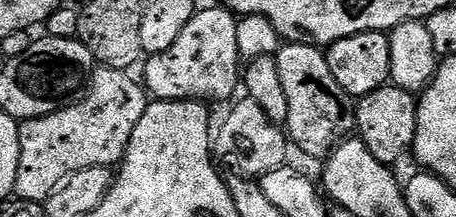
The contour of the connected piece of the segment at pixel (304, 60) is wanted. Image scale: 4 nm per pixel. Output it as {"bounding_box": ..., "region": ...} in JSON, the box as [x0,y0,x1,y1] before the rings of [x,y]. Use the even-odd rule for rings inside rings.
{"bounding_box":[276,42,355,157],"region":[[[286,42],[276,56],[279,81],[287,93],[287,128],[292,146],[305,155],[325,157],[342,142],[355,127],[355,103],[335,81],[326,52],[312,42]],[[349,131],[349,132],[348,132]],[[297,146],[297,147],[296,147]]]}

